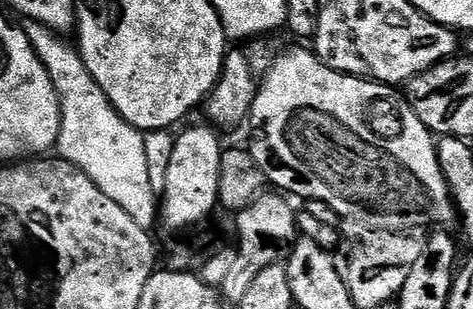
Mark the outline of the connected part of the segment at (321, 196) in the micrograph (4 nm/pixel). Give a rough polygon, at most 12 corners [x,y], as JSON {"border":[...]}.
{"border":[[282,52],[248,147],[275,189],[386,232],[450,226],[397,87]]}

